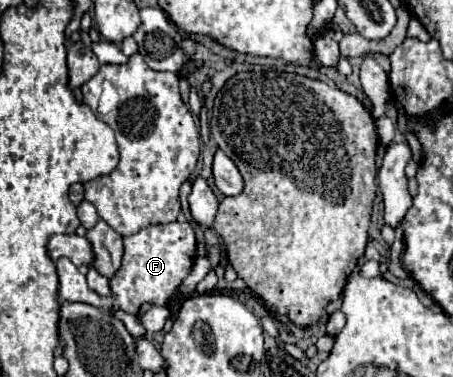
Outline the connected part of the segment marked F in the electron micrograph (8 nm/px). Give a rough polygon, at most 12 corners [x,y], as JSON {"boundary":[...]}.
{"boundary":[[157,223],[125,237],[109,297],[57,259],[59,299],[109,313],[165,307],[191,273],[195,231]]}

